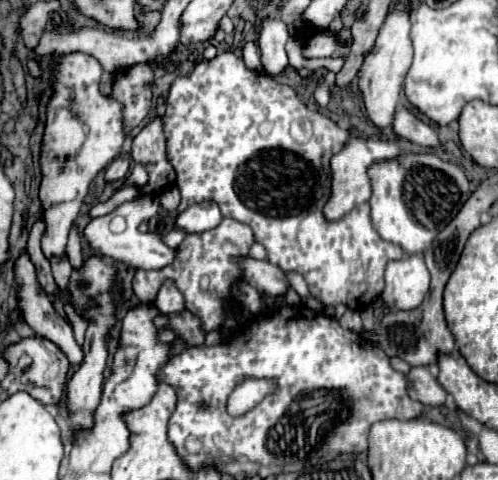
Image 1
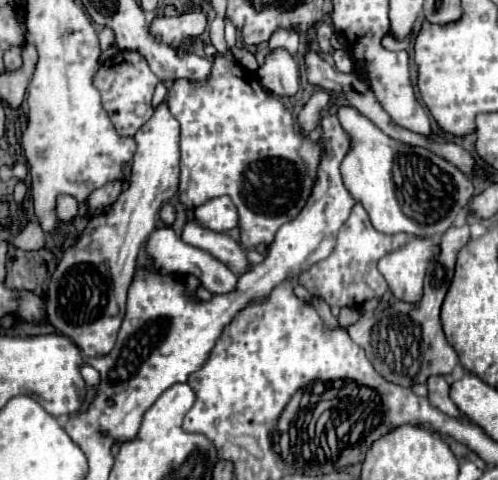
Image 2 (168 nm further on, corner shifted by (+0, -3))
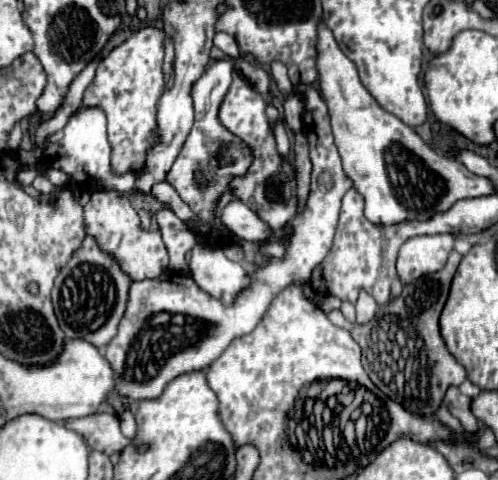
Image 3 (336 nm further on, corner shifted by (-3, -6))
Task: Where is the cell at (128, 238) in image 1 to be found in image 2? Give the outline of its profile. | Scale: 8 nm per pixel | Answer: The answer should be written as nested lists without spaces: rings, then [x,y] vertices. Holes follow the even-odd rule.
[[[157,227],[147,243],[145,243],[145,253],[147,253],[147,259],[153,263],[153,269],[155,271],[161,271],[163,275],[187,275],[187,273],[193,273],[195,277],[199,277],[199,281],[203,283],[203,287],[215,295],[227,295],[229,291],[233,291],[233,287],[237,287],[237,275],[233,275],[219,259],[215,259],[211,253],[203,251],[203,249],[197,249],[197,247],[191,247],[187,243],[183,243],[175,231],[171,227]]]

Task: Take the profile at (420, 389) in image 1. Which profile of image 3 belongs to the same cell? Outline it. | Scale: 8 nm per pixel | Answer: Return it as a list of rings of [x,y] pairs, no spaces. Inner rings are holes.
[[[450,386],[446,392],[446,398],[444,398],[444,406],[450,410],[452,416],[456,416],[462,422],[464,430],[468,434],[476,434],[478,432],[478,420],[470,410],[470,402],[472,402],[472,398],[464,396],[456,386]]]

